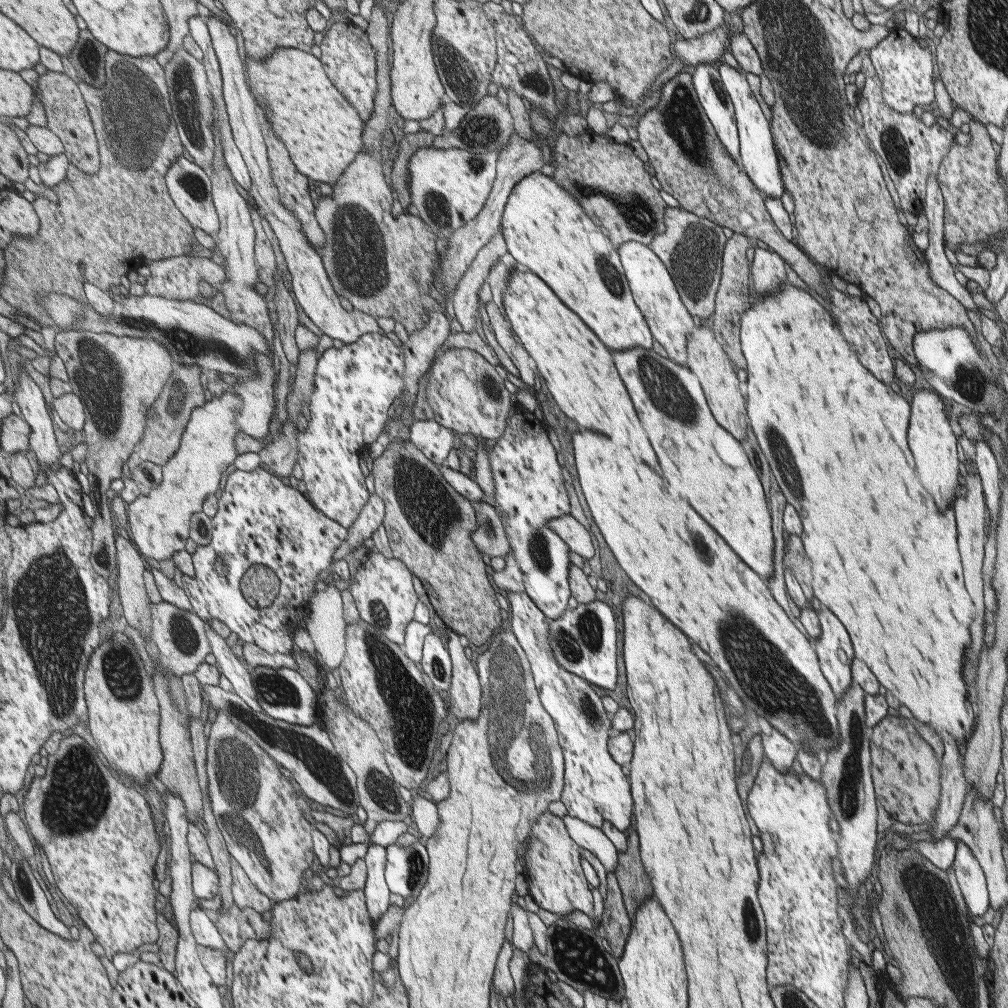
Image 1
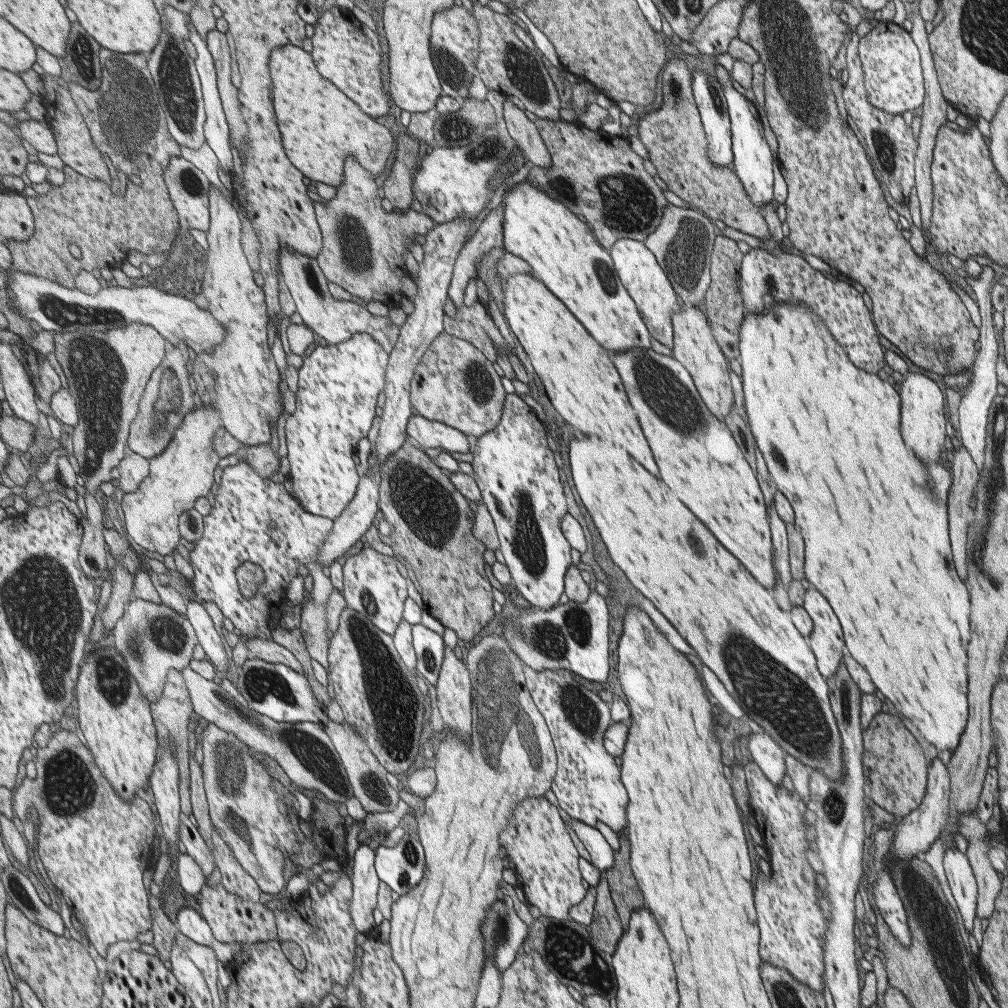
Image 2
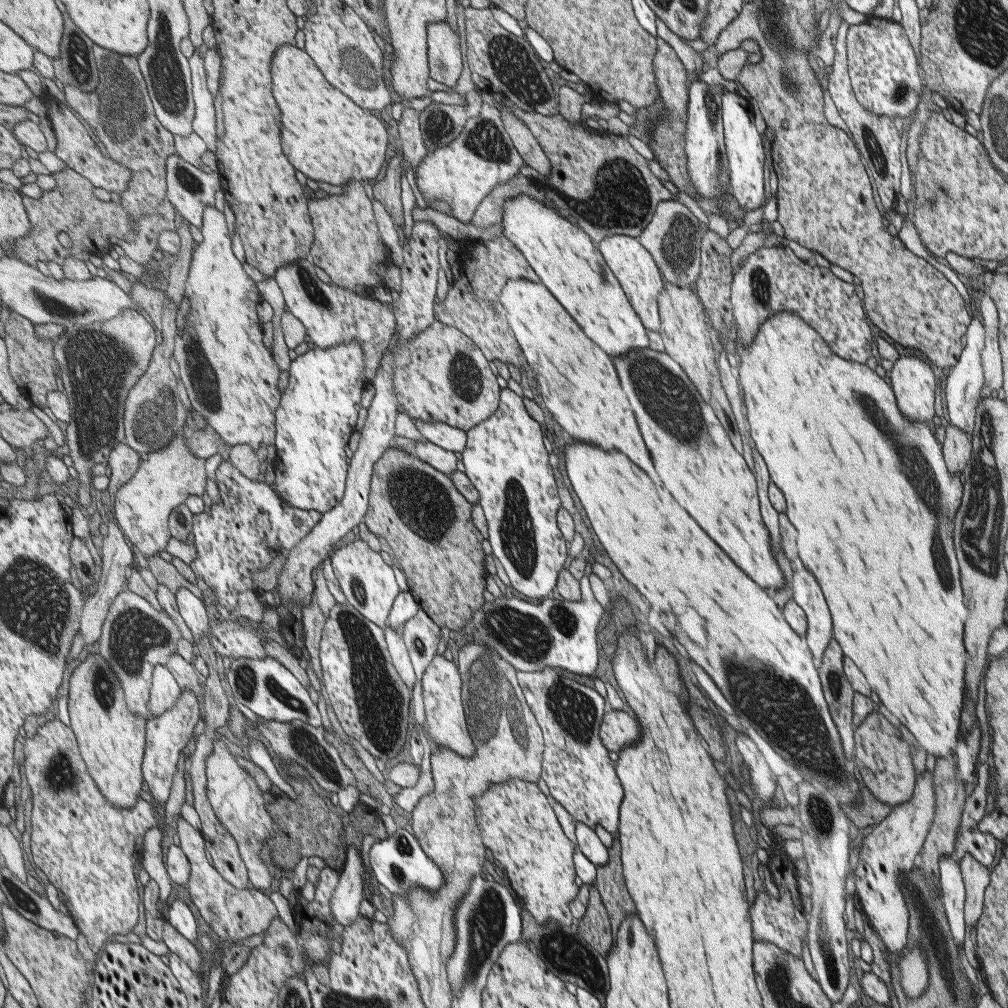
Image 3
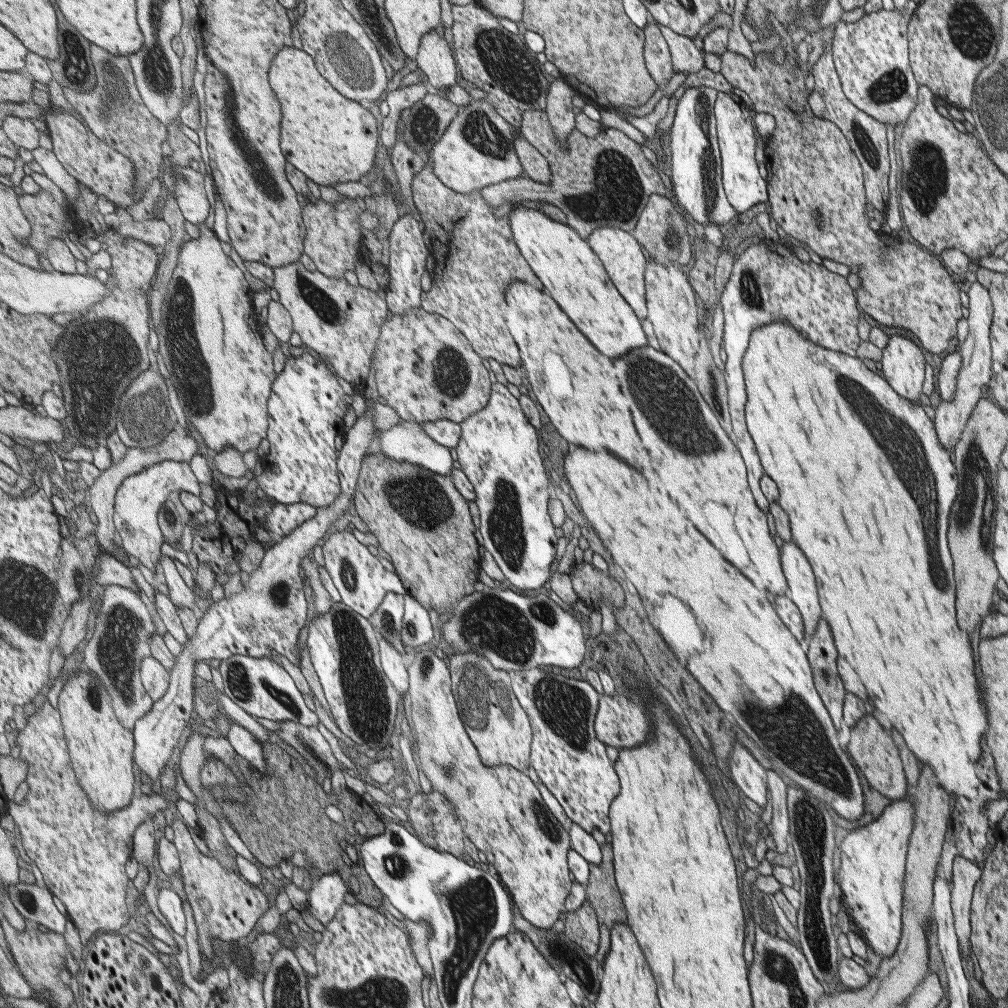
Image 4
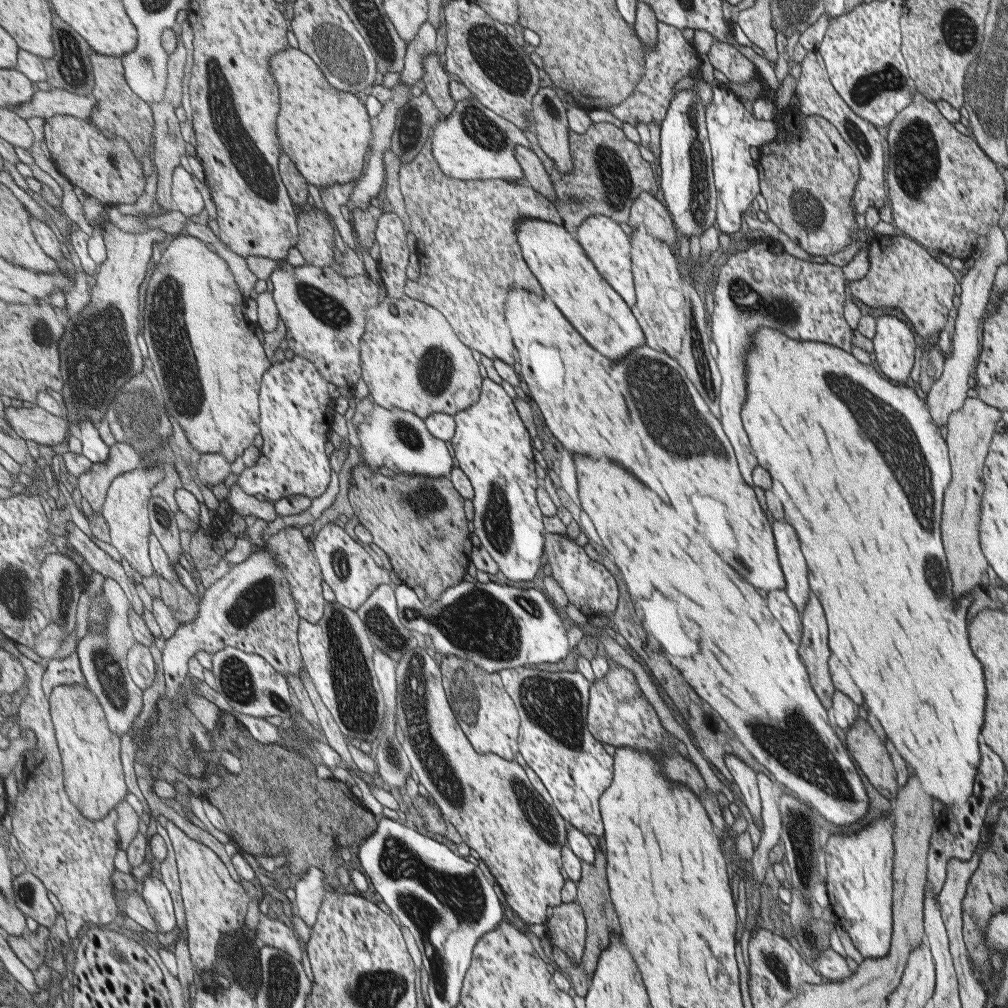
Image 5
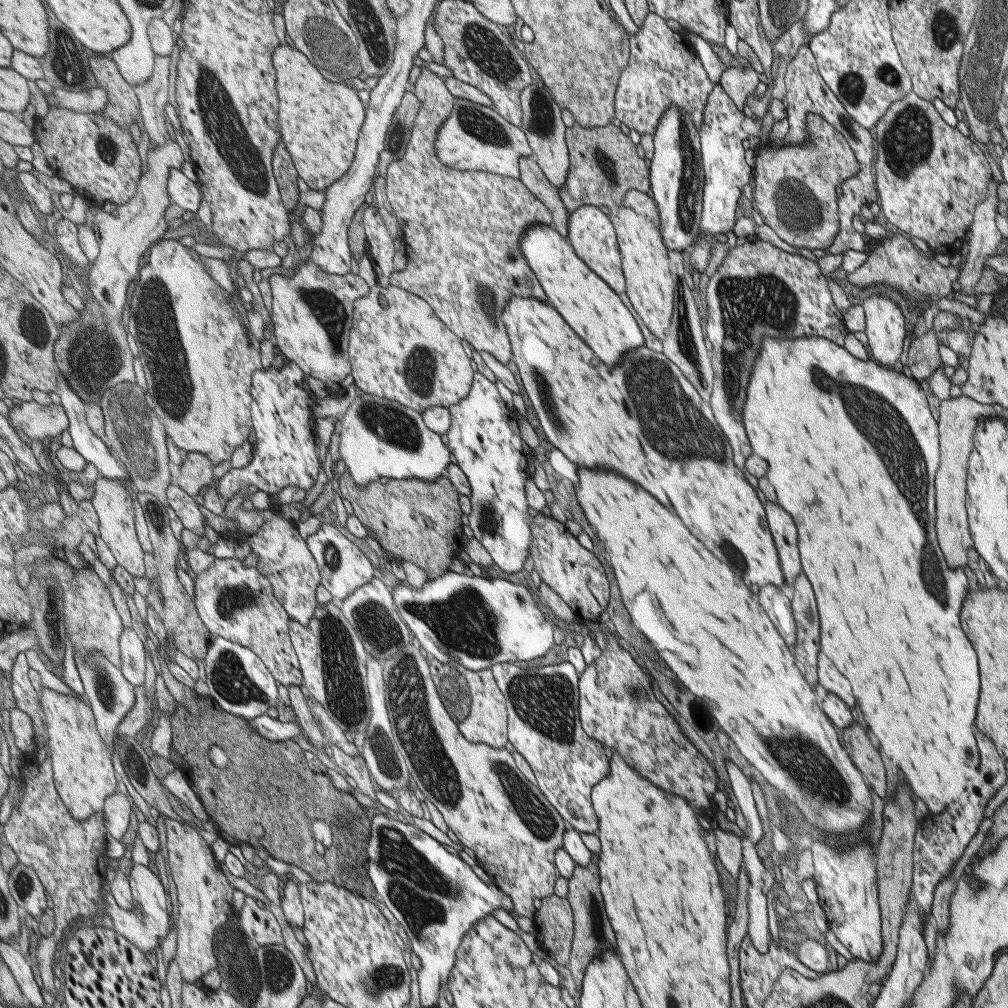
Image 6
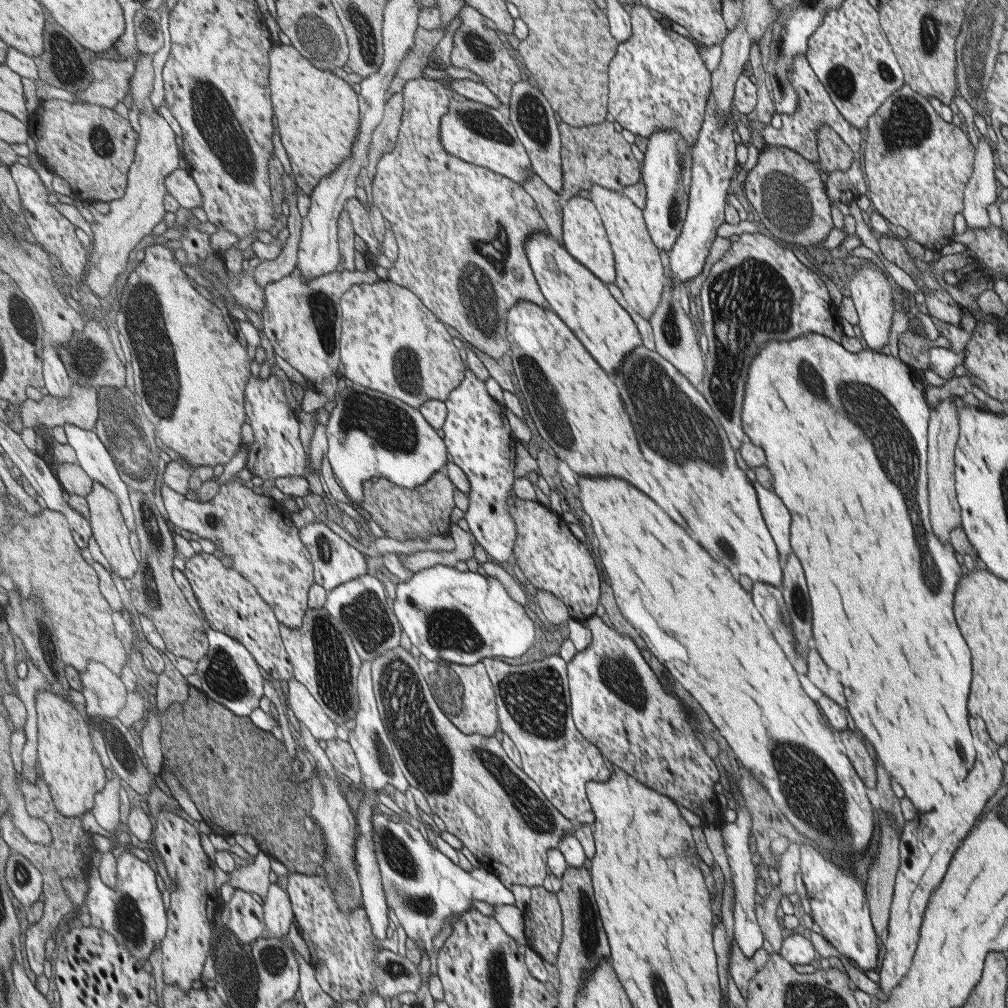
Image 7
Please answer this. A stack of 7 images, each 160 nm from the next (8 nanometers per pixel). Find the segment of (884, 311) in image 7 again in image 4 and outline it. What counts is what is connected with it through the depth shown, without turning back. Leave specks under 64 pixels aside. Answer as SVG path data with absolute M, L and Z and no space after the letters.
M899 335L889 336L887 346L881 349L880 363L888 386L901 398L917 403L925 368L921 349Z

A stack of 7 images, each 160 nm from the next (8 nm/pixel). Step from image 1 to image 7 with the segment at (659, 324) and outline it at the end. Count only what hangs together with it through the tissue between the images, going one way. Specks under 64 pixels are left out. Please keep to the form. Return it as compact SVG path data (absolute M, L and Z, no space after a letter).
M574 196L571 200L567 200L563 207L564 210L564 242L566 249L579 262L582 262L595 278L599 278L601 282L615 283L615 269L613 253L604 226L599 216L598 210L593 206L591 199Z

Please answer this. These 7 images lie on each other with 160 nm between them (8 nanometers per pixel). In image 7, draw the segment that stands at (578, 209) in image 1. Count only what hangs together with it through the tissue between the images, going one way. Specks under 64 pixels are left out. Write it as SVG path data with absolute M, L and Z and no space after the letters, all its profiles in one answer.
M544 232L532 234L526 242L526 253L553 310L571 326L571 330L575 330L575 334L579 334L579 340L591 350L591 354L595 354L595 362L599 362L603 370L611 372L621 364L627 352L639 347L641 340L633 320L591 270L579 262L559 239Z

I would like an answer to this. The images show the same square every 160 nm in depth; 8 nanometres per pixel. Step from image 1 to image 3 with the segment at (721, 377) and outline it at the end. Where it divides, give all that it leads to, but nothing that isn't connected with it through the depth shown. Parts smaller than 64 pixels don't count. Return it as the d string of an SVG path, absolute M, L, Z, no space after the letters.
M668 282L657 295L657 316L659 316L659 329L656 331L663 342L663 352L670 355L689 376L698 393L706 402L710 398L709 377L711 372L717 372L715 362L715 350L707 332L705 324L705 311L701 301L693 294L689 287L675 286Z

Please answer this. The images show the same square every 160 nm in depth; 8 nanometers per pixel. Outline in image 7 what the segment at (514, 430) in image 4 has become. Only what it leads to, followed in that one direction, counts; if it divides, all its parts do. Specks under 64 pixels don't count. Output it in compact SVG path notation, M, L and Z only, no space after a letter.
M472 372L462 386L451 392L447 399L448 417L446 424L441 429L447 441L448 451L452 455L452 461L458 464L467 473L467 480L472 485L469 496L469 510L463 512L469 531L476 536L478 543L492 556L496 563L509 562L514 556L516 540L518 537L518 526L510 511L509 500L514 498L515 466L517 466L517 444L509 422L506 421L505 411L501 408L501 402L495 400L487 384L480 380Z

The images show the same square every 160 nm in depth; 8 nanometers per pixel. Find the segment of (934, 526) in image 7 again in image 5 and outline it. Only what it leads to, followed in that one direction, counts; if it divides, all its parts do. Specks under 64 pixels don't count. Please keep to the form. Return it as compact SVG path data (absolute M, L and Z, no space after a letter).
M967 397L959 410L952 412L946 424L947 456L951 478L943 493L943 512L941 512L941 542L947 556L949 574L953 580L953 598L957 600L965 592L972 593L973 588L983 587L985 572L989 568L983 556L977 522L979 522L979 502L983 491L980 482L981 468L989 447L989 440L996 433L995 424L1001 420L1000 411L988 406L982 400Z

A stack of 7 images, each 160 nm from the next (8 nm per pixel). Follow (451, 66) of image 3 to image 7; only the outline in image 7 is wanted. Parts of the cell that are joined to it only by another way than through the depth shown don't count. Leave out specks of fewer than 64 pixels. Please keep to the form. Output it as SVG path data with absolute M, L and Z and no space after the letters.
M423 76L421 78L416 78L415 80L410 80L405 85L405 90L402 92L405 97L405 109L403 109L403 122L402 127L400 128L399 138L396 144L396 147L387 154L383 155L383 158L379 161L378 164L378 171L375 175L375 178L373 179L372 183L372 200L373 204L377 206L380 210L380 214L382 214L386 220L386 222L389 222L390 228L392 232L395 234L397 244L398 244L398 258L394 263L394 266L391 267L388 270L389 280L392 280L393 282L399 283L401 286L407 287L409 290L412 290L416 295L419 295L419 298L422 299L422 301L425 303L425 305L431 310L435 311L435 314L439 316L439 319L442 322L447 323L448 326L451 326L452 329L455 329L457 333L467 342L469 342L472 346L474 346L476 349L481 350L482 352L485 352L487 354L490 354L493 358L496 358L498 361L500 361L500 358L503 358L505 354L511 355L511 342L510 342L510 336L507 335L507 314L510 314L511 308L516 305L516 303L523 302L523 300L527 300L527 302L535 302L535 304L539 304L541 307L547 306L547 308L551 308L549 306L549 302L545 300L546 295L542 291L542 287L538 283L538 279L534 275L534 270L532 269L532 266L530 265L530 259L527 256L526 253L526 242L530 240L530 236L535 233L544 232L549 234L548 232L548 224L546 223L546 220L543 218L543 215L541 214L541 211L538 209L538 203L536 200L526 191L526 187L522 185L522 183L515 182L514 180L511 180L510 178L507 178L506 176L503 176L502 174L497 174L496 172L493 172L492 170L489 170L488 168L485 168L483 166L477 166L475 164L471 164L470 162L465 162L462 158L457 158L453 154L449 154L446 151L446 147L443 146L442 143L442 137L441 137L441 128L442 128L442 118L449 113L450 107L451 107L451 101L452 101L452 91L449 88L446 83L444 83L441 80L435 81L432 79L429 79L427 76Z

